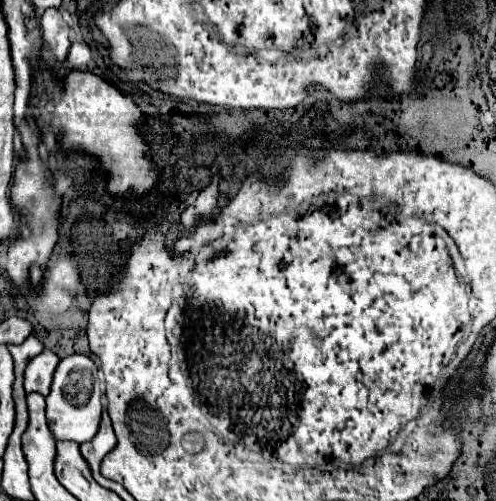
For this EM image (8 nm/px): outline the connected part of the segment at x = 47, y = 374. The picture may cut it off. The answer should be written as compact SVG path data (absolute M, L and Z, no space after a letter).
M43 350L37 358L33 358L25 370L25 394L37 392L41 396L47 396L53 382L53 372L59 364L59 356L51 350Z

